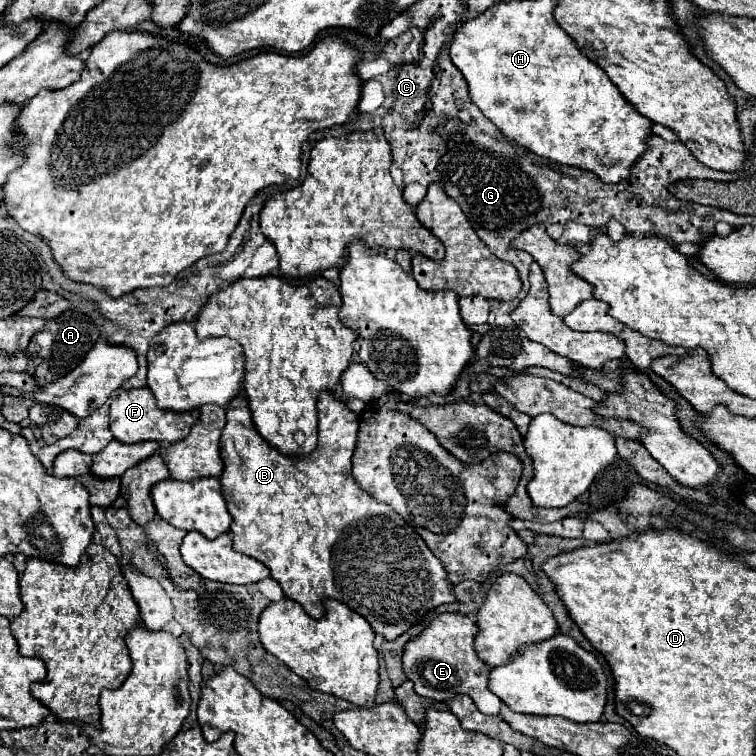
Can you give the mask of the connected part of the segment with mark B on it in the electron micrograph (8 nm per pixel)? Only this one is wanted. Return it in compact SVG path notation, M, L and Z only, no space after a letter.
M323 393L319 397L317 411L319 411L319 443L317 443L317 449L307 457L287 457L287 455L281 455L277 449L273 449L257 433L257 429L255 429L255 425L251 421L251 413L249 413L245 397L239 397L237 401L233 401L229 405L229 409L227 409L227 425L225 425L223 435L221 435L221 453L223 453L223 463L225 463L225 471L221 475L221 489L223 489L223 495L227 499L227 509L229 509L231 517L233 517L233 523L231 523L233 547L239 553L249 555L249 557L265 563L271 569L271 577L281 585L285 597L297 601L305 609L305 613L309 617L313 617L313 619L325 617L325 599L337 599L337 601L345 603L347 607L351 607L353 611L357 611L361 617L365 617L377 635L383 635L387 641L395 641L399 635L407 633L413 625L423 621L423 617L427 615L429 607L457 603L457 597L453 593L453 583L447 579L447 573L445 573L441 561L433 555L433 551L427 547L427 543L421 539L421 535L415 533L415 529L401 515L391 511L387 505L373 501L355 483L355 479L351 477L351 457L353 457L353 451L355 451L355 445L357 445L357 429L359 429L357 415L351 413L343 401L335 399L333 393Z

